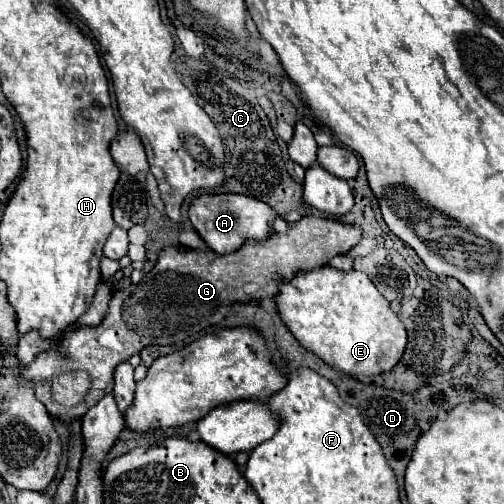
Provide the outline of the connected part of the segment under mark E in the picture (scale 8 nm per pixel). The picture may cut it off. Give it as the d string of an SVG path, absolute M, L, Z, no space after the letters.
M329 265L297 271L293 279L279 283L275 303L295 339L329 367L349 377L385 373L399 363L405 351L407 335L403 323L363 271L339 271Z

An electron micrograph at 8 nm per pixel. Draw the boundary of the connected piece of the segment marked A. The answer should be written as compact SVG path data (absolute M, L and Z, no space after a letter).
M223 193L223 195L201 195L195 197L189 205L189 219L201 239L213 249L215 253L233 253L243 245L247 239L267 239L271 235L271 221L275 217L275 211L267 205L261 203L253 197L245 195L233 195L233 193Z

